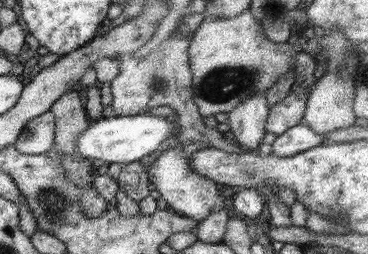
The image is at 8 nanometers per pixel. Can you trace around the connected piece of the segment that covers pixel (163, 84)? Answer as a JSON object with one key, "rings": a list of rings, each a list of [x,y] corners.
{"rings":[[[183,17],[177,21],[176,27],[169,37],[151,50],[143,58],[131,57],[129,53],[117,55],[116,61],[119,63],[117,76],[111,80],[109,90],[111,92],[111,108],[117,116],[134,116],[145,113],[146,110],[158,106],[168,106],[175,110],[174,121],[179,124],[179,134],[177,134],[178,143],[202,143],[208,148],[225,152],[226,154],[241,155],[245,151],[236,143],[225,142],[222,134],[215,128],[207,129],[204,126],[198,109],[192,101],[192,76],[189,70],[187,58],[187,48],[189,46],[189,37],[177,35],[177,26],[181,24]]]}

